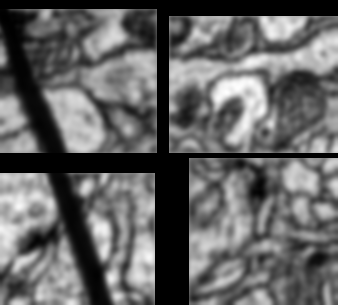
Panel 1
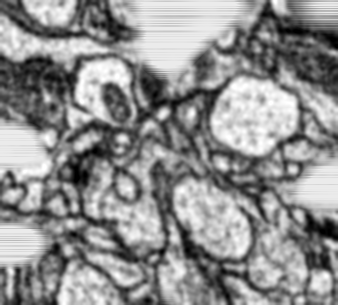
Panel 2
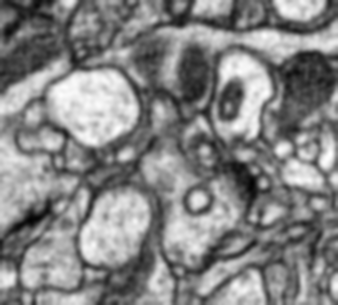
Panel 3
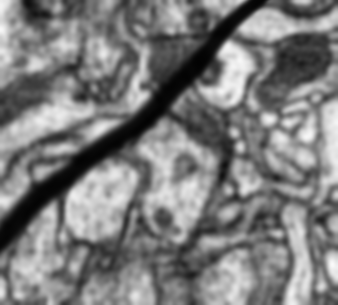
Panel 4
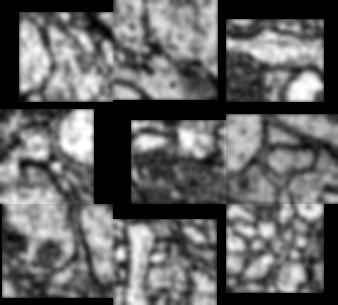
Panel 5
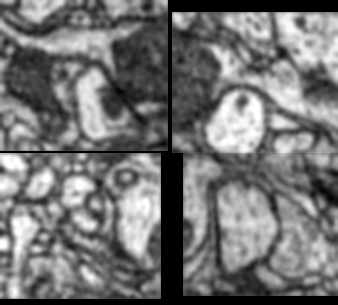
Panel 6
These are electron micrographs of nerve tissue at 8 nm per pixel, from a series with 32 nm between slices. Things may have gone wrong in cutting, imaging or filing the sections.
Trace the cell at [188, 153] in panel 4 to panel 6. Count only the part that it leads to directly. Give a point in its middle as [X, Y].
[156, 213]

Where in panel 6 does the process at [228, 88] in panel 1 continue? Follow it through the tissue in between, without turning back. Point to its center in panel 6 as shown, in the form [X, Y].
[102, 114]

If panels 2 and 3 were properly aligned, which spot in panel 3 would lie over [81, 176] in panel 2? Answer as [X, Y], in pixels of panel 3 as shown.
[248, 188]

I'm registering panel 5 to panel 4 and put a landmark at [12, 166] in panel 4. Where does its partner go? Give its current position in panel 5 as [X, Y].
[332, 155]

